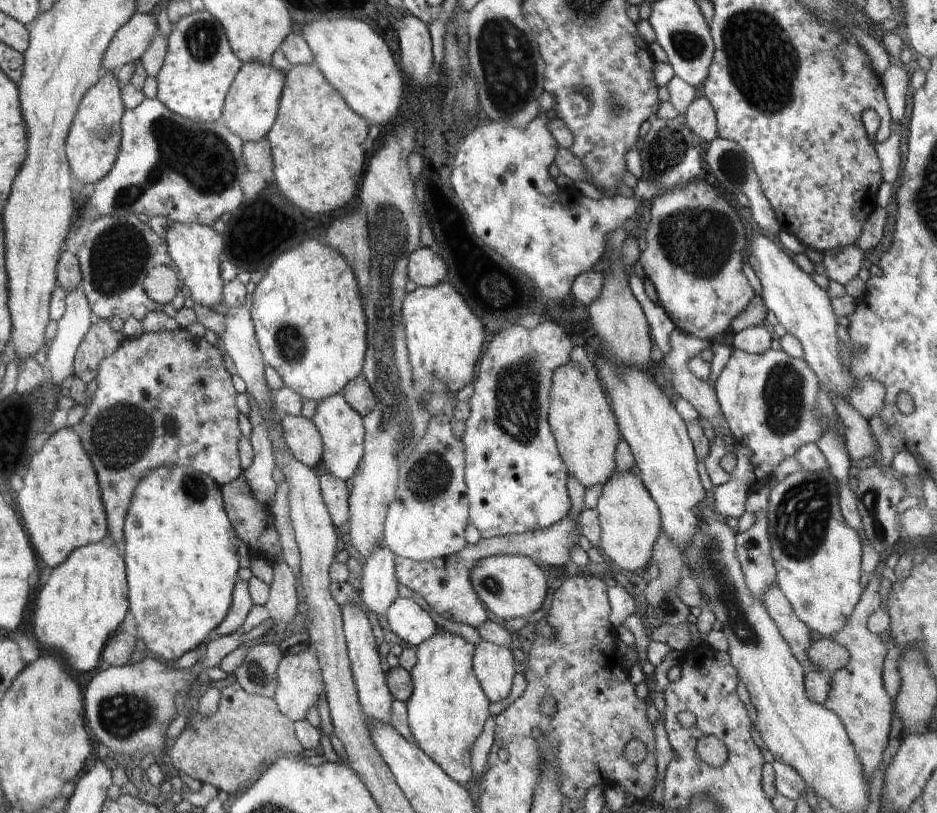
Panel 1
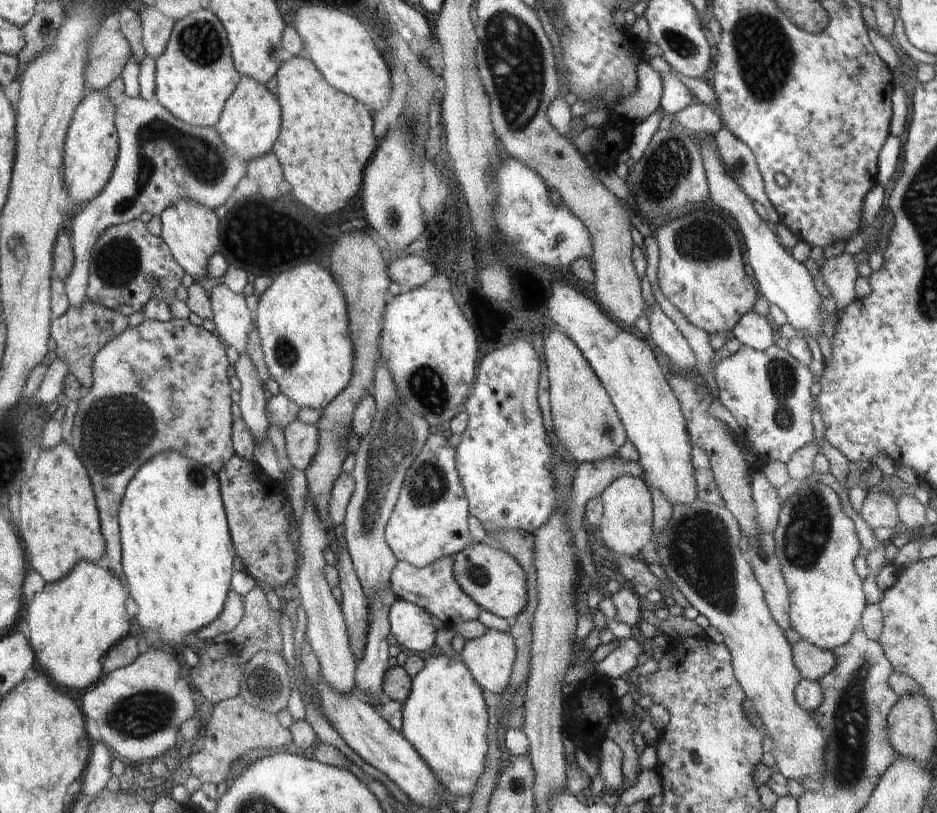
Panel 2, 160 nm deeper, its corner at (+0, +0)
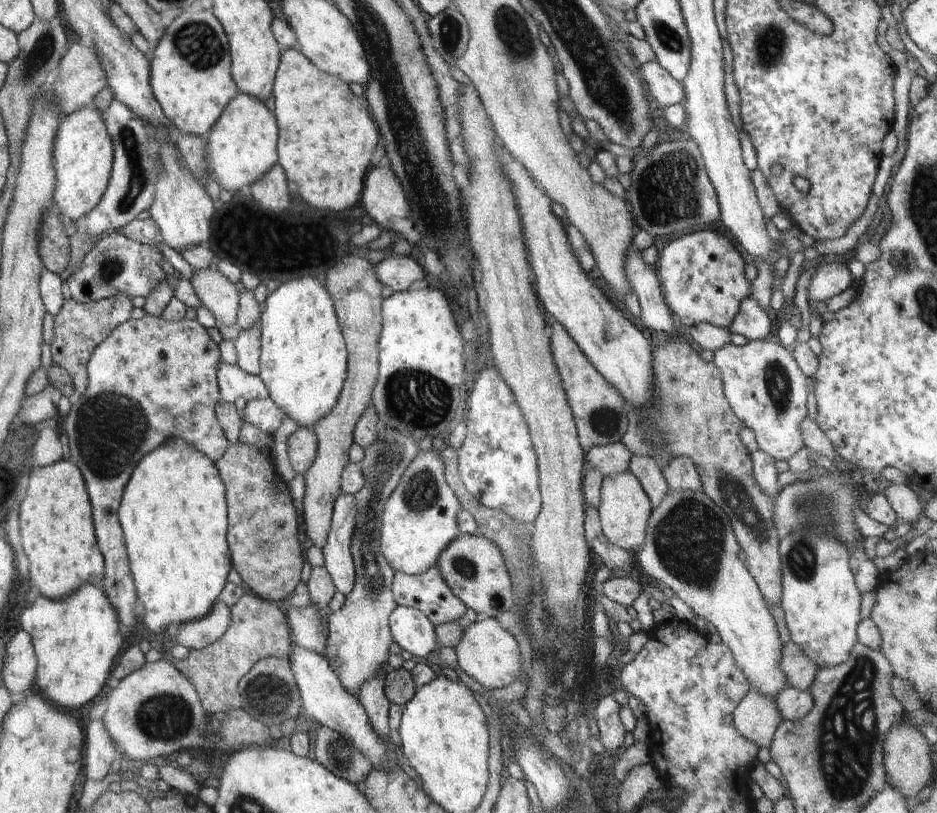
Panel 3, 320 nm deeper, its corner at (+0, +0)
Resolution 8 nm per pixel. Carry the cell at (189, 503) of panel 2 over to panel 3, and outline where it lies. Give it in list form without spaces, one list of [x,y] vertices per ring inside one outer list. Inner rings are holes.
[[[181,438],[166,440],[158,448],[145,454],[144,458],[134,467],[130,480],[126,483],[123,490],[118,516],[124,533],[135,589],[137,590],[138,598],[144,603],[145,614],[141,620],[146,624],[147,628],[152,632],[161,632],[167,629],[171,630],[180,623],[188,622],[189,620],[204,618],[225,587],[227,583],[226,578],[228,578],[230,568],[233,567],[230,549],[227,545],[227,500],[225,497],[225,486],[215,463]]]

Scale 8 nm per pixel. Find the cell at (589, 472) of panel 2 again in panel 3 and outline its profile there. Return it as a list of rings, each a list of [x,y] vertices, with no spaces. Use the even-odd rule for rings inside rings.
[[[620,440],[600,446],[593,446],[585,452],[586,466],[598,469],[602,478],[629,470],[631,452]]]

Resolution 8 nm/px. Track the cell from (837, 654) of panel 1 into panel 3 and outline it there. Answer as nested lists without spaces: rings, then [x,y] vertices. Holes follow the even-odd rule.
[[[791,640],[782,645],[779,667],[785,674],[785,686],[809,691],[815,674],[820,670]]]

